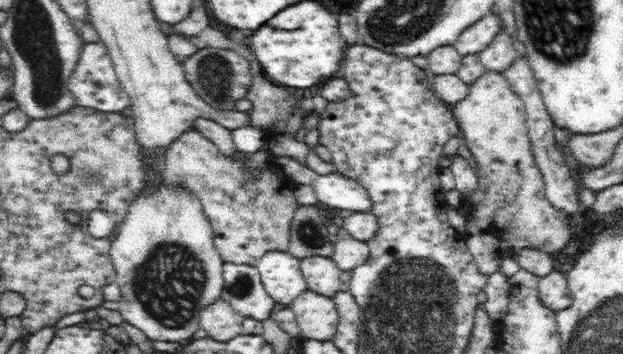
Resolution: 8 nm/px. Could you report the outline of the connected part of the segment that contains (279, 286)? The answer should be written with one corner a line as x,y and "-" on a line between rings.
289,251
266,252
256,264
269,297
281,305
289,306
297,296
308,290
300,269
300,259

